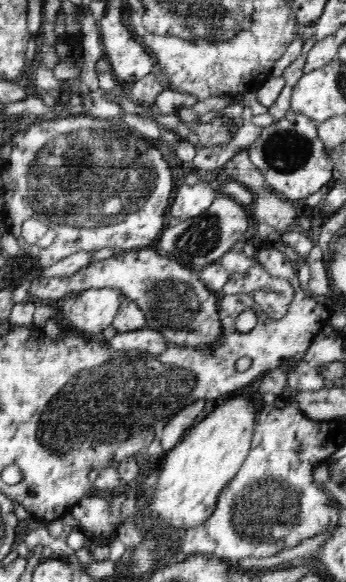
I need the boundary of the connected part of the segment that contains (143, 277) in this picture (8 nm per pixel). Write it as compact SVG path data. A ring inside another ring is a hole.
M155 246L118 253L80 269L71 277L32 279L28 290L30 295L48 301L103 288L120 290L124 297L135 302L145 314L146 327L162 333L168 344L214 347L224 333L216 295L206 288L199 273L159 255Z

